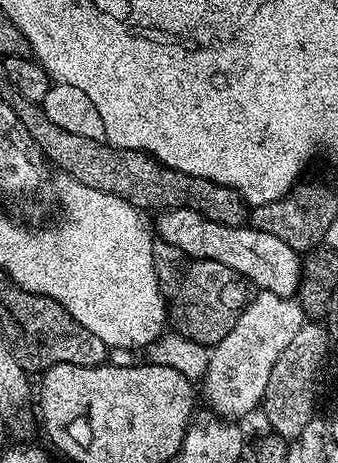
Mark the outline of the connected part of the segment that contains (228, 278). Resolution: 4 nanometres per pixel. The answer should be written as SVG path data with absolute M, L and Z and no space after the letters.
M199 264L189 272L188 280L182 284L177 304L174 304L174 320L177 320L177 334L193 339L197 343L212 346L219 343L231 326L235 326L235 312L239 306L246 306L251 299L249 281L239 281L237 276L218 264Z

